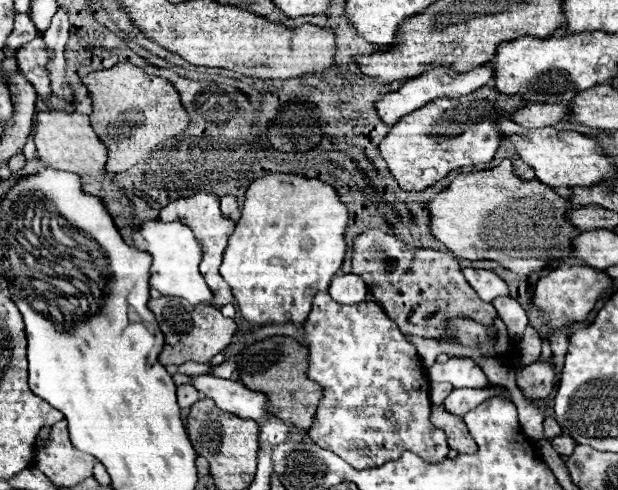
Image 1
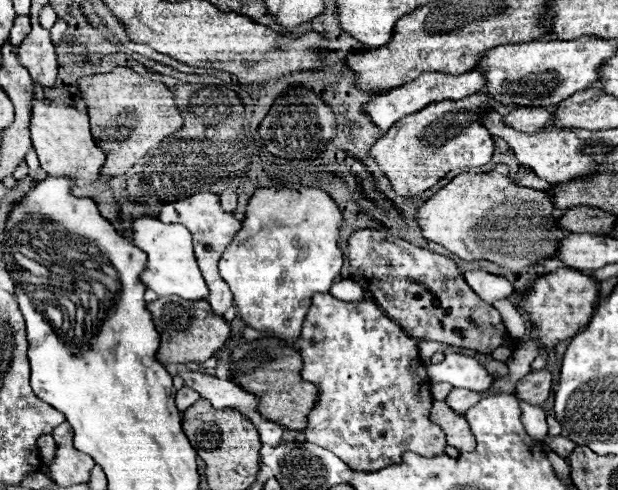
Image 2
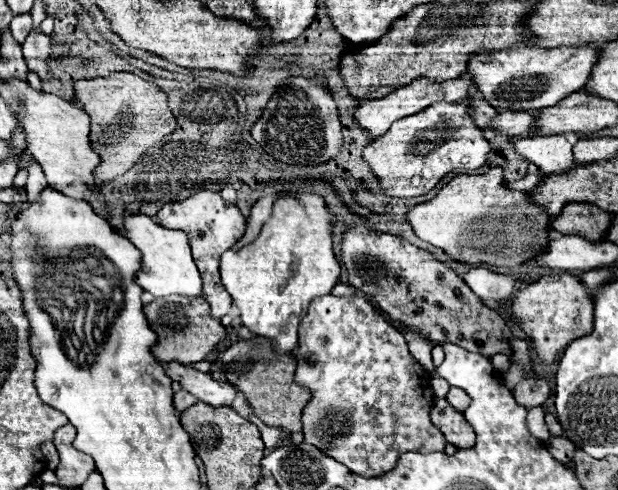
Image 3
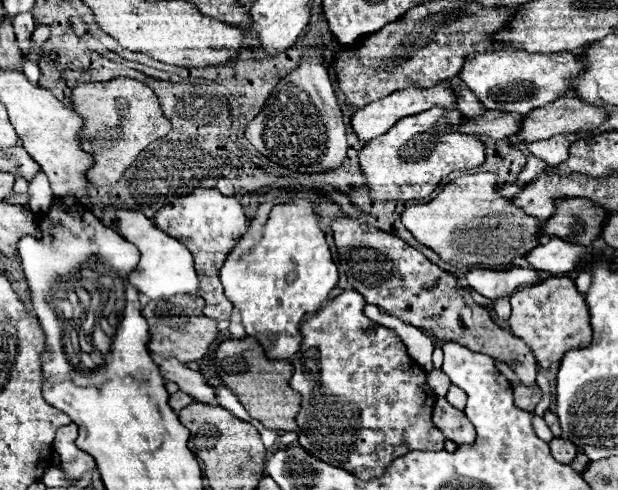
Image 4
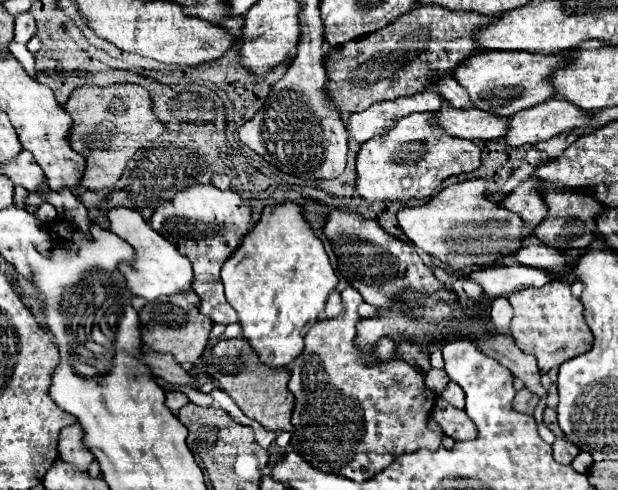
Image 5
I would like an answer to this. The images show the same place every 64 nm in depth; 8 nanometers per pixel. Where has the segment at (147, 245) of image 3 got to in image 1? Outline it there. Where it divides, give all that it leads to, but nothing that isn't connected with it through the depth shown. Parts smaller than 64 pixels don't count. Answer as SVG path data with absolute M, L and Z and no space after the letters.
M154 220L140 224L140 234L148 242L148 252L154 258L150 268L150 288L156 288L158 292L162 292L162 296L186 298L190 304L214 302L214 292L208 288L204 276L198 270L202 260L202 246L188 226L184 226L182 222Z

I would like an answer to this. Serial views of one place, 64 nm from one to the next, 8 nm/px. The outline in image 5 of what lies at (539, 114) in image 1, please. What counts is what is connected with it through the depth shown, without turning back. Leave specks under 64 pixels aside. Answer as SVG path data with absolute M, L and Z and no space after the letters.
M446 104L446 108L440 108L434 118L436 126L442 126L446 134L466 138L466 140L500 140L506 136L508 118L496 116L492 112L484 112L478 108L460 110Z

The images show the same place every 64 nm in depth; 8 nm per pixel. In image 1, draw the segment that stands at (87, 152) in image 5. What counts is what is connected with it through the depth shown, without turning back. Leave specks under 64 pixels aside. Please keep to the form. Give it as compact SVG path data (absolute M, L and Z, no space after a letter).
M118 62L108 70L90 72L84 80L92 94L92 128L108 148L106 170L126 172L146 158L160 142L182 134L190 126L190 116L180 102L178 90L164 78L146 74L130 62Z

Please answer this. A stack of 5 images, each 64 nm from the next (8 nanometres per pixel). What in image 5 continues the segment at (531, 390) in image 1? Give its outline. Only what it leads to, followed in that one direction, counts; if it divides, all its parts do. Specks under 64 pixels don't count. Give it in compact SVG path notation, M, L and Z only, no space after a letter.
M526 388L518 390L516 392L516 398L514 398L514 410L518 412L524 412L524 414L534 414L534 408L538 404L538 396L534 396L532 392L528 392Z

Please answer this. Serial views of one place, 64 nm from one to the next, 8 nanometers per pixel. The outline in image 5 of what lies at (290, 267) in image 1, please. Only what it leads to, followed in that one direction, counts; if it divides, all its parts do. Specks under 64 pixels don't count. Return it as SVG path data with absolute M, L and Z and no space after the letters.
M292 202L262 210L260 220L226 260L220 276L226 300L238 312L244 338L250 340L260 360L274 368L288 366L302 352L308 326L320 320L328 294L338 286L322 240L304 218L304 208Z

